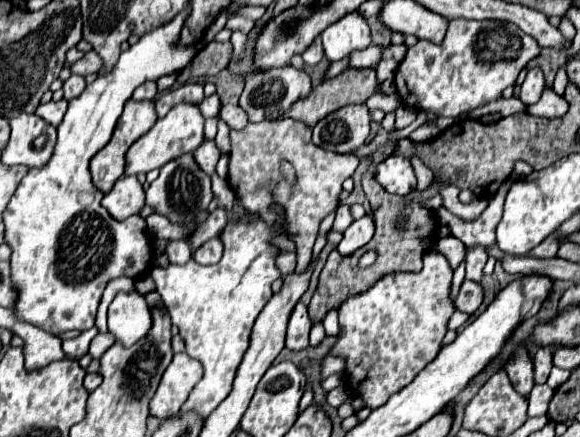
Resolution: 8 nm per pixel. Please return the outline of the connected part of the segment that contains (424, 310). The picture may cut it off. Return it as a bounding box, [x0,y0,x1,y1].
[331,251,455,409]

